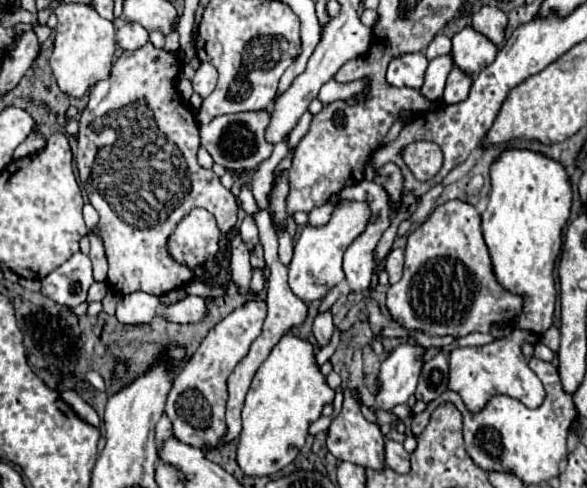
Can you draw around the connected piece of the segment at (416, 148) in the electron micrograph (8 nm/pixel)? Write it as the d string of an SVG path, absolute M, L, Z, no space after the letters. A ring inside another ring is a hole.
M413 142L401 148L401 156L413 176L421 182L431 180L443 164L443 152L435 142Z

